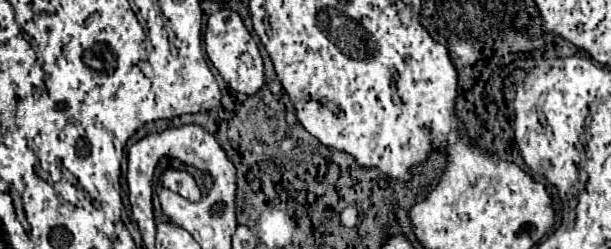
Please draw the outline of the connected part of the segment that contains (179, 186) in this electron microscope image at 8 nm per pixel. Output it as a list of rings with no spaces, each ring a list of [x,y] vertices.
[[[164,171],[162,173],[162,185],[178,195],[182,195],[188,201],[198,201],[200,199],[200,189],[196,185],[196,181],[192,179],[192,175],[188,175],[186,171]]]

